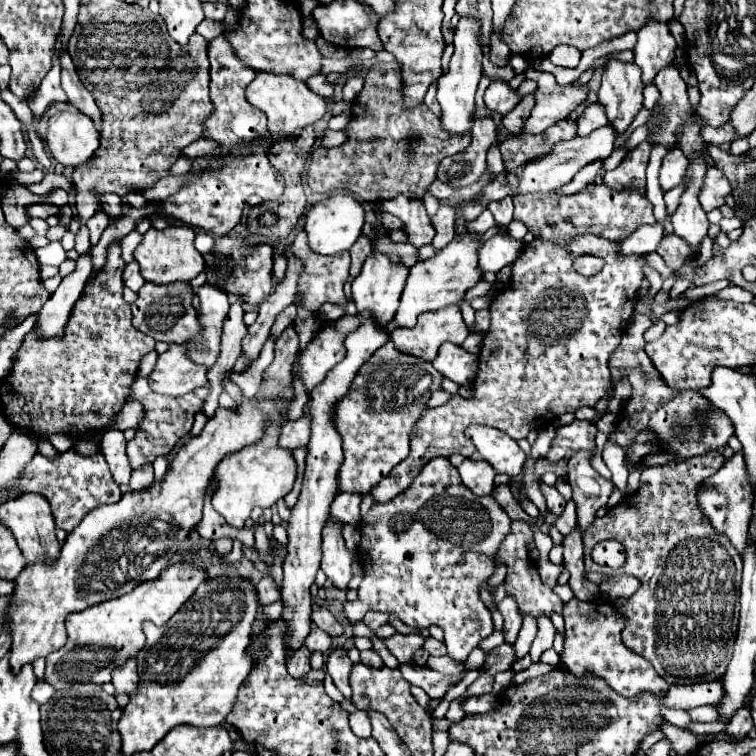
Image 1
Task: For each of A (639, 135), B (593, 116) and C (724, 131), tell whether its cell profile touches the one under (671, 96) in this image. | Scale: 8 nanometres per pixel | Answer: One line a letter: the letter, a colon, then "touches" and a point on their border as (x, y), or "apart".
A: touches (650, 131)
B: apart
C: apart

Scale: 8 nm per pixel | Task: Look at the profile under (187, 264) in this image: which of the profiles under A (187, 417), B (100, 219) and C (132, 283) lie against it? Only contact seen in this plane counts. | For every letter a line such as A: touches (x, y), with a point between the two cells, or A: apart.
A: apart
B: apart
C: touches (139, 270)

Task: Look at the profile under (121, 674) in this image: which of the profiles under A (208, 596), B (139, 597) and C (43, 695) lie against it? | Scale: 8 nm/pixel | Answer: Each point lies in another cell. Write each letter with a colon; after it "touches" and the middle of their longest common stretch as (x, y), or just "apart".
A: touches (138, 675)
B: touches (120, 662)
C: apart

